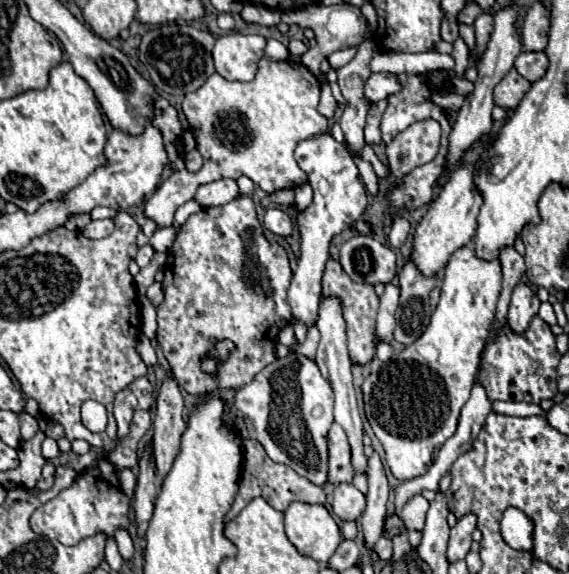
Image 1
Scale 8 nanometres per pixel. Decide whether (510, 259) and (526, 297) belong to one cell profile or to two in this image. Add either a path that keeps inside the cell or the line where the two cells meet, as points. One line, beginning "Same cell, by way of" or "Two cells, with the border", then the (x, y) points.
Two cells, with the border (507, 323), (507, 313), (509, 310), (510, 300), (514, 288), (516, 287), (516, 284), (518, 284), (518, 282), (526, 280)

